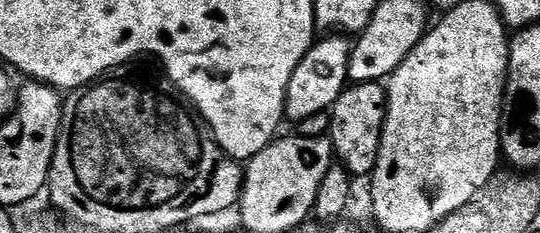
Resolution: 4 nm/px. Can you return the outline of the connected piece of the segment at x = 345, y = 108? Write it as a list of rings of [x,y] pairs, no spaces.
[[[383,83],[352,84],[334,102],[330,109],[332,127],[330,139],[332,151],[339,167],[345,168],[353,178],[371,177],[376,168],[376,159],[380,153],[380,131],[384,128],[384,119],[388,109],[388,90]]]

